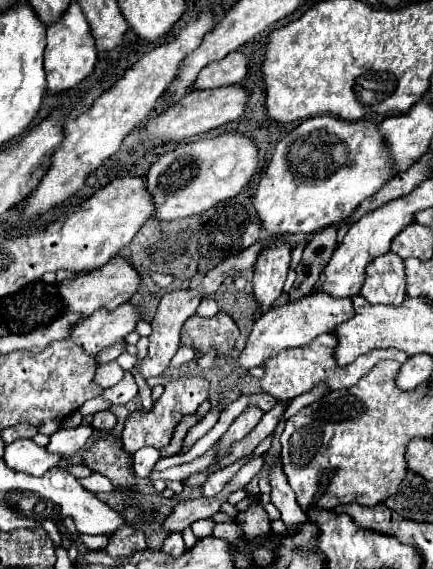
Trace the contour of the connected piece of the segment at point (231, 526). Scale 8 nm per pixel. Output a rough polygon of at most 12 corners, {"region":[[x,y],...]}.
{"region":[[217,523],[213,535],[231,541],[243,541],[243,529],[237,523]]}

